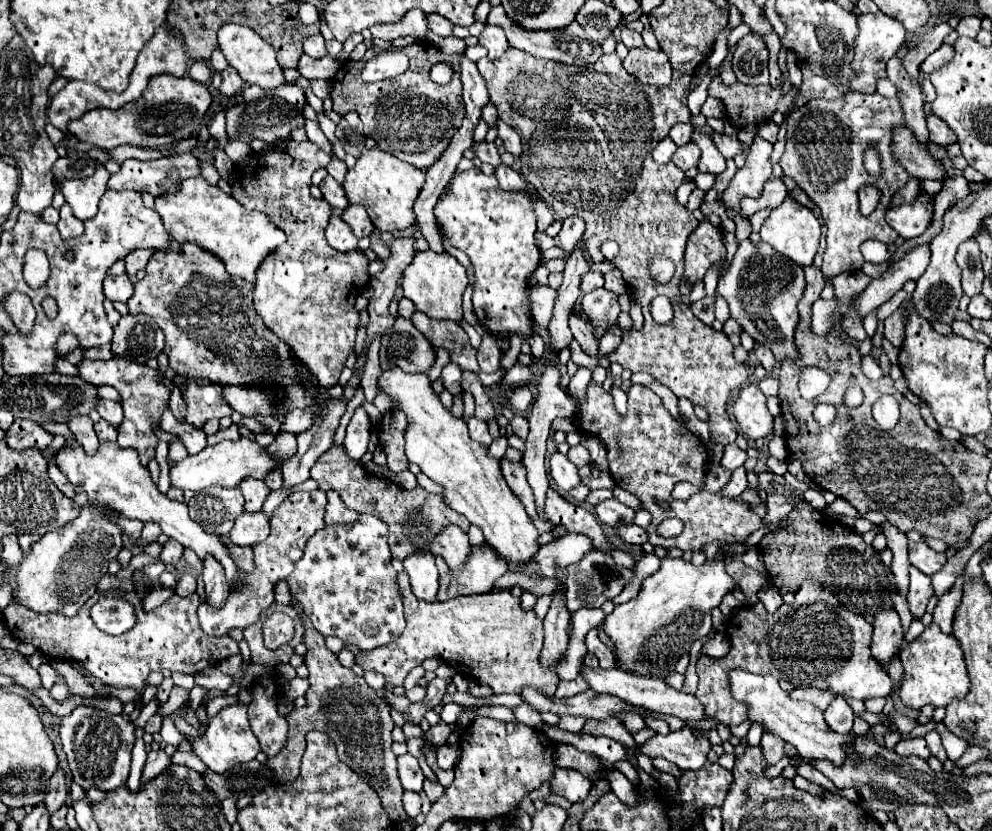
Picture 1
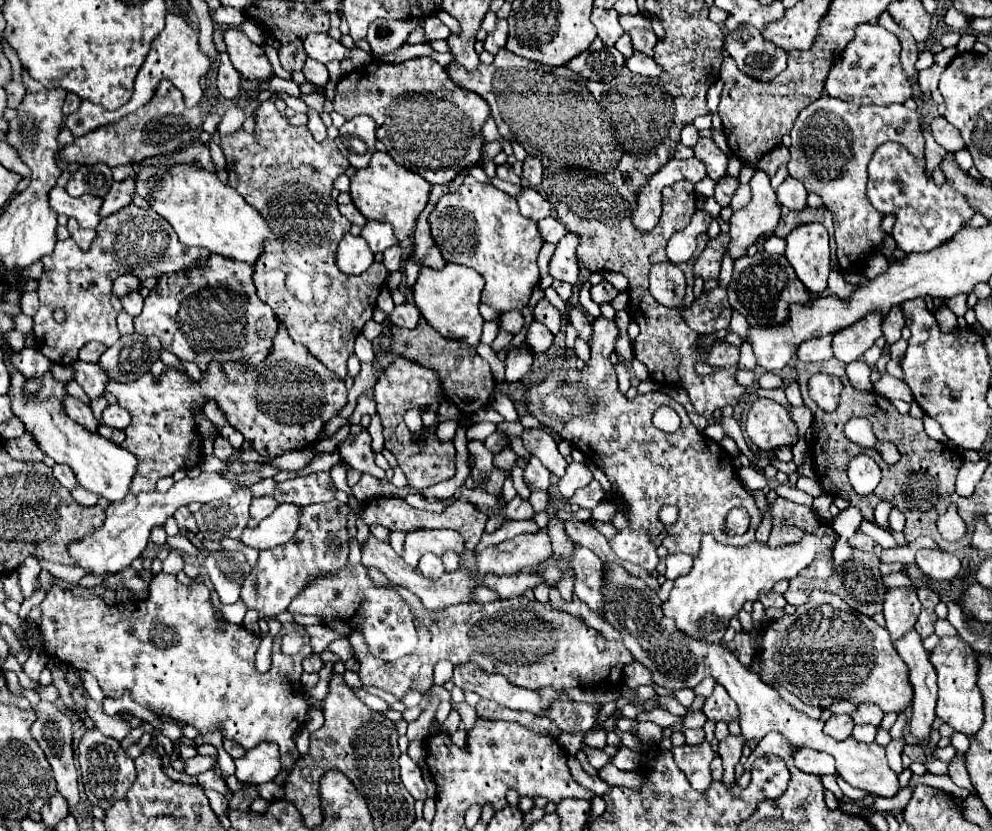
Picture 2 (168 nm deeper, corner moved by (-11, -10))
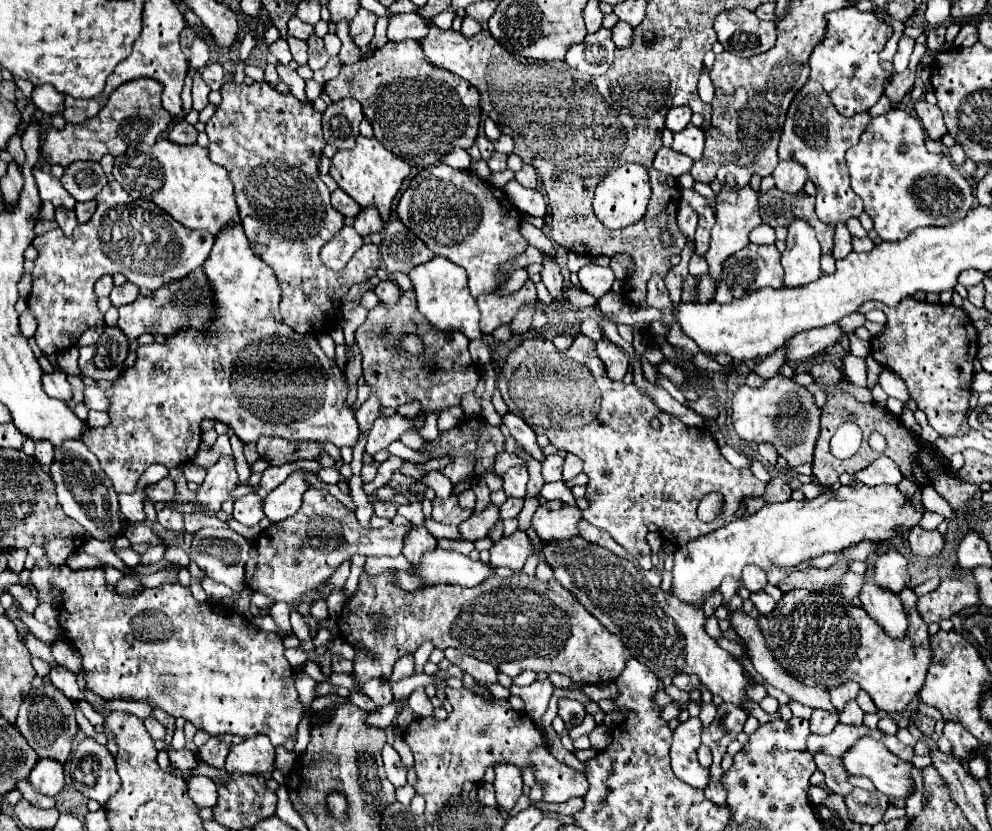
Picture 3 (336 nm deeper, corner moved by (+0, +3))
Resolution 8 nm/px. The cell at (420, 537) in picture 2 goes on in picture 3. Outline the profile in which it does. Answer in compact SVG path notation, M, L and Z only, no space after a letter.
M308 489L304 493L304 503L296 515L278 521L264 529L250 549L250 559L246 565L246 585L258 593L264 593L276 601L290 605L290 621L294 635L300 639L300 647L286 649L286 659L294 669L308 663L308 653L314 651L310 631L296 611L296 601L328 581L328 577L354 555L364 557L398 557L404 543L404 533L408 527L388 523L382 529L366 529L358 523L354 511L346 509L334 495L324 489Z

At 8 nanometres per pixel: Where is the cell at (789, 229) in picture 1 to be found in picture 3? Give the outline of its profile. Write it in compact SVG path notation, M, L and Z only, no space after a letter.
M794 221L788 227L782 267L786 287L802 287L822 275L820 243L816 241L816 233L812 233L812 227L806 221Z

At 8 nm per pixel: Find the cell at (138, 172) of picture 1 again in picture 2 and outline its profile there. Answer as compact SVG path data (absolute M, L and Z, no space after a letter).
M135 176L127 178L123 182L115 182L103 200L101 216L109 216L109 214L133 204L133 198L135 198Z

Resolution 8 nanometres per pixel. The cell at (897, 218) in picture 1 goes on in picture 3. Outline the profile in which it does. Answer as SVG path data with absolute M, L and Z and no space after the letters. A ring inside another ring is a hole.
M890 109L884 115L878 115L870 121L866 131L862 133L858 145L848 149L846 163L850 171L850 187L860 199L864 201L864 211L874 221L874 231L882 241L900 241L902 237L908 237L912 229L918 227L940 227L940 225L952 225L966 217L966 213L974 207L976 197L972 191L972 185L962 177L960 169L950 161L948 155L934 155L928 153L924 147L924 127L922 123L904 109ZM920 205L940 205L940 219L934 217L930 209L922 209Z

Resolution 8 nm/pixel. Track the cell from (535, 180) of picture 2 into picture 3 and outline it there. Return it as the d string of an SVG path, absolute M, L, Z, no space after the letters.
M524 165L524 167L522 167L522 171L518 171L518 173L516 173L516 181L518 181L518 183L522 183L524 187L528 187L528 189L536 189L536 187L538 187L536 173L534 173L534 169L532 169L530 165Z

